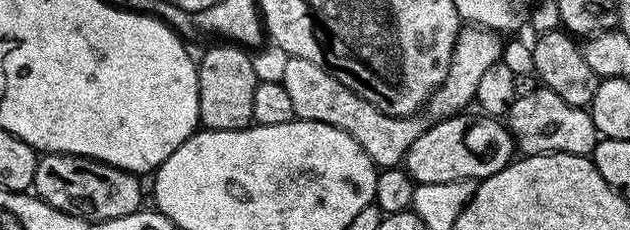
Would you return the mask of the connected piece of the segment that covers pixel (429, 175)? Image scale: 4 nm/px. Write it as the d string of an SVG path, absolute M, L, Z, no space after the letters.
M488 115L442 117L411 143L403 168L417 185L451 183L461 178L484 179L503 171L515 157L515 142L504 120Z

